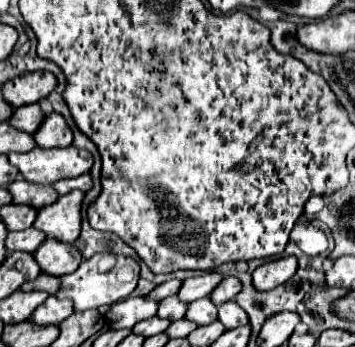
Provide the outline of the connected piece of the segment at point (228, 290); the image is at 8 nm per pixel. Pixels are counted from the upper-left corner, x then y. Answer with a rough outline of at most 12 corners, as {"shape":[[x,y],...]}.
{"shape":[[225,277],[209,297],[215,305],[235,299],[237,277]]}

